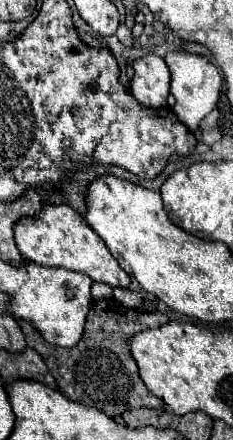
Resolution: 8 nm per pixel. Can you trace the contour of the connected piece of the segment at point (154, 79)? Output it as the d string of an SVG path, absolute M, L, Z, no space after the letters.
M144 55L136 59L132 67L132 95L146 107L166 107L166 97L170 93L170 71L164 59L158 55Z

